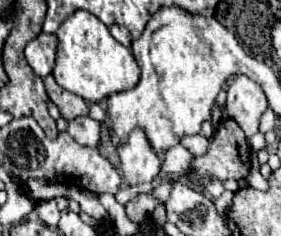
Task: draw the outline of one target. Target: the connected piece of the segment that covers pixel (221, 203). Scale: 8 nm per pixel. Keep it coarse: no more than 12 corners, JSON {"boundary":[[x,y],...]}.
{"boundary":[[225,191],[214,205],[216,211],[226,216],[232,205],[233,193]]}

